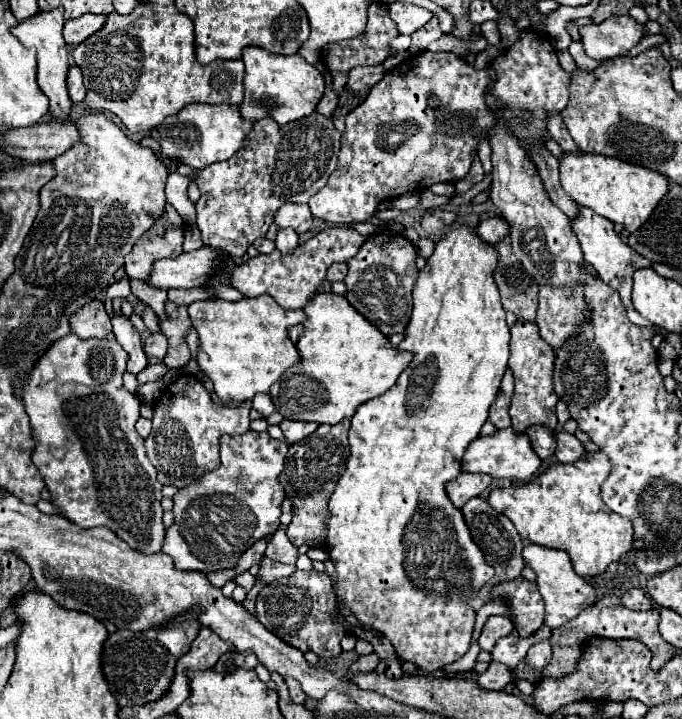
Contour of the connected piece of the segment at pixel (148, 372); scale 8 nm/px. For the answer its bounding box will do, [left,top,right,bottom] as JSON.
[137,363,169,385]

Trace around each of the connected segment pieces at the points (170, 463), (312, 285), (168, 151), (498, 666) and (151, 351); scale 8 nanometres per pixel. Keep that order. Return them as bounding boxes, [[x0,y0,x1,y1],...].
[[145,375,251,489],[231,227,365,309],[149,103,253,169],[477,661,513,689],[143,333,167,361]]

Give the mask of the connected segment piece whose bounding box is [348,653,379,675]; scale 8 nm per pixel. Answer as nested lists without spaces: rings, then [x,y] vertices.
[[[377,653],[360,656],[359,661],[356,661],[355,665],[349,668],[348,674],[356,675],[361,673],[361,671],[373,671],[377,667],[377,663],[379,663],[379,655]]]

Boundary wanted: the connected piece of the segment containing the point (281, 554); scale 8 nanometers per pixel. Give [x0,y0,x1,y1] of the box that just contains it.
[265,529,299,563]

